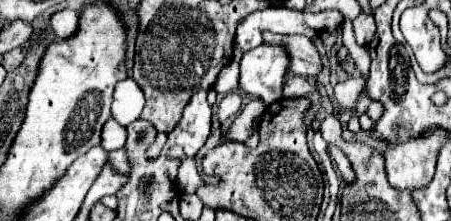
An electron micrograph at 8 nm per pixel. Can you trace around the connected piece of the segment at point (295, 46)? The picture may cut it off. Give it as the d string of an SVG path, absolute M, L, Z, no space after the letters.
M271 35L271 37L263 37L265 43L283 43L289 51L289 71L301 77L315 77L319 75L323 63L321 63L321 55L315 49L313 41L301 35Z

